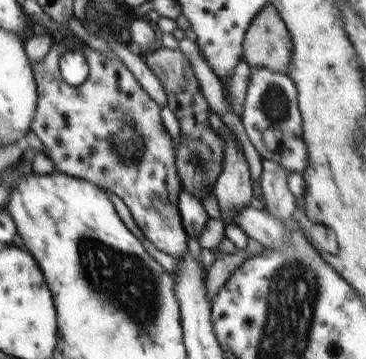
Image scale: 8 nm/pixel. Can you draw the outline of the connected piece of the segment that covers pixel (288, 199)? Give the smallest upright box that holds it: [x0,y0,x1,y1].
[260,159,300,221]

